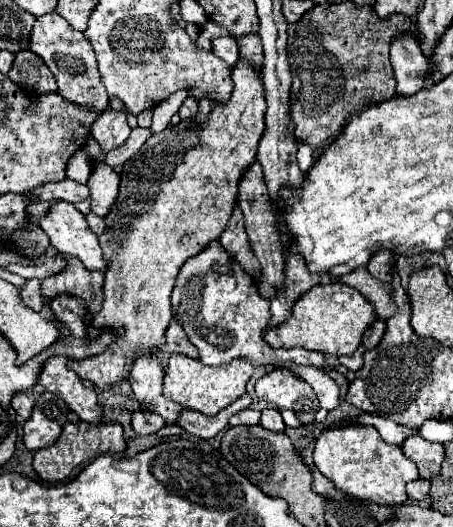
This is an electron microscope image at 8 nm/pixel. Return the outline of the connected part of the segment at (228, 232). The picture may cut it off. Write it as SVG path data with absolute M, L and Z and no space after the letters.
M237 205L233 209L233 215L229 219L229 225L223 231L223 235L219 237L219 241L229 251L229 255L233 255L239 261L239 265L247 273L251 273L253 279L259 279L261 277L261 273L259 273L259 261L257 261L257 257L251 251L247 233L243 229L243 215L241 215L241 209Z

